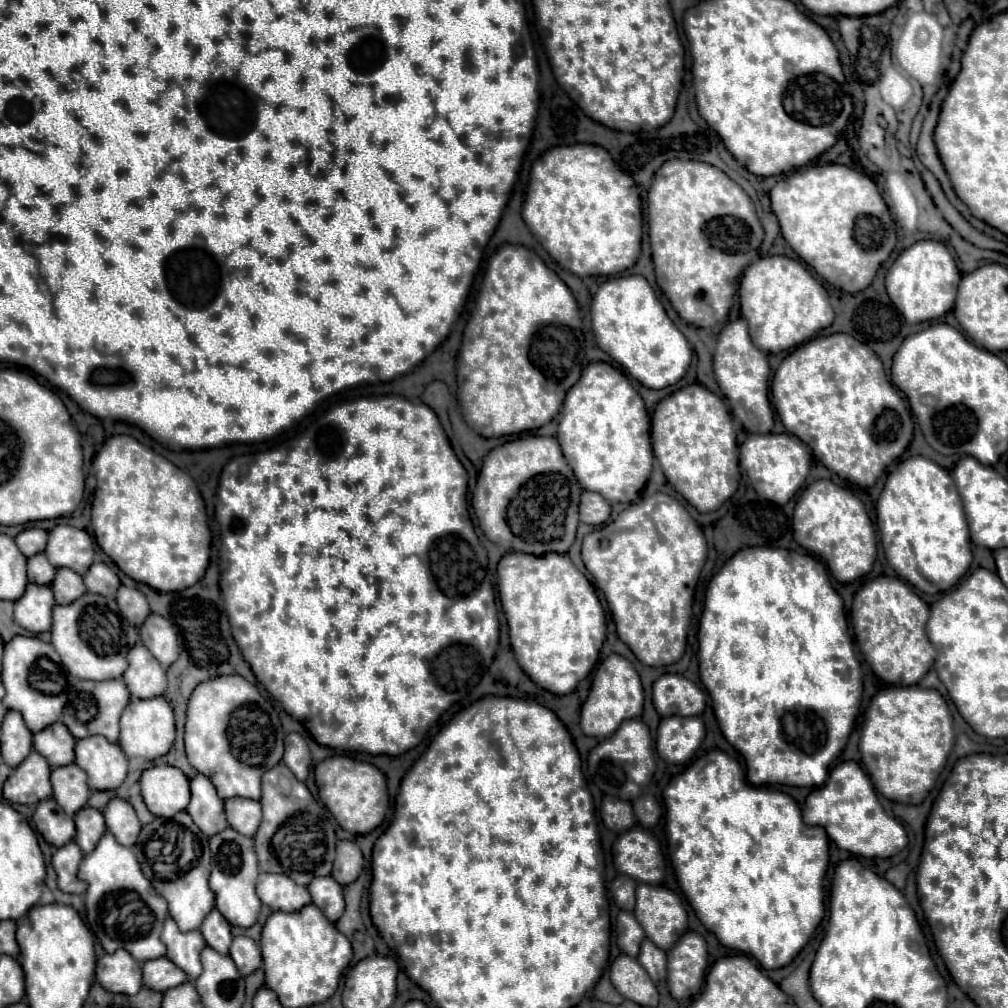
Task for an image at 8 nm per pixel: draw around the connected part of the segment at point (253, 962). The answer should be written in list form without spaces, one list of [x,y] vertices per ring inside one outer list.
[[[236,936],[234,938],[234,942],[230,946],[230,956],[236,962],[236,966],[238,966],[242,976],[252,974],[262,964],[260,946],[252,938],[248,938],[248,936]]]

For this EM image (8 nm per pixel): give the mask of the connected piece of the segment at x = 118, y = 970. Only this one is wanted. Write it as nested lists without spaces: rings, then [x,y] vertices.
[[[116,950],[114,954],[104,954],[98,960],[96,980],[108,992],[132,996],[142,988],[142,968],[126,950]]]

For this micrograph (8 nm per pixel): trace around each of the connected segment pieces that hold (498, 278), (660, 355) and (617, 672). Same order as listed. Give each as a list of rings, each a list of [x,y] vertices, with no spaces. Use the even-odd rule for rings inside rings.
[[[512,244],[502,246],[488,262],[488,270],[486,270],[486,276],[484,276],[484,282],[482,282],[482,288],[480,288],[480,294],[476,300],[476,310],[472,312],[472,318],[468,320],[464,336],[462,336],[462,348],[460,348],[457,362],[457,385],[458,400],[460,400],[460,408],[466,424],[474,432],[480,432],[480,436],[484,436],[484,438],[500,438],[500,436],[508,436],[508,434],[520,434],[520,432],[528,432],[528,430],[538,430],[540,426],[548,424],[558,414],[568,388],[572,388],[580,378],[580,372],[586,364],[584,356],[580,356],[582,346],[584,346],[584,336],[580,330],[578,304],[576,304],[570,288],[558,278],[558,274],[554,270],[550,270],[542,262],[542,258],[536,252],[532,252],[524,246],[512,246]]]
[[[634,274],[634,276],[622,276],[622,278],[612,278],[612,280],[604,282],[592,298],[590,316],[592,316],[592,330],[594,330],[598,346],[610,358],[614,358],[642,386],[652,388],[652,390],[662,390],[666,386],[676,384],[686,374],[686,370],[692,362],[692,348],[690,348],[686,336],[668,318],[664,304],[656,298],[654,288],[648,284],[648,280],[644,276]]]
[[[610,654],[598,666],[598,670],[594,674],[588,700],[582,706],[580,728],[586,736],[604,736],[606,738],[608,734],[614,734],[624,720],[640,718],[642,708],[644,708],[644,690],[642,690],[638,672],[626,658],[622,658],[618,654]]]

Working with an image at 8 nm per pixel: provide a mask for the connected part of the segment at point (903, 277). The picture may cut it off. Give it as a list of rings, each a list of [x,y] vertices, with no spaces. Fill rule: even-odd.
[[[922,240],[906,248],[890,266],[886,274],[886,292],[898,312],[910,324],[930,322],[950,312],[956,300],[956,286],[960,282],[960,272],[950,250],[936,240]]]

